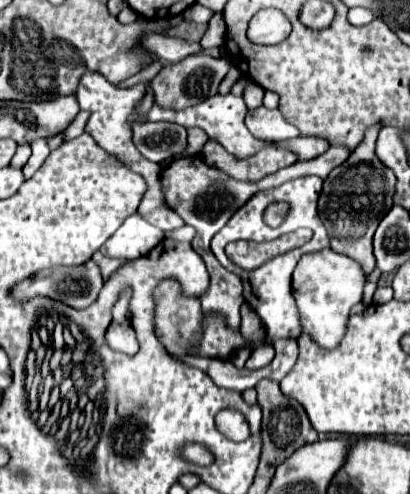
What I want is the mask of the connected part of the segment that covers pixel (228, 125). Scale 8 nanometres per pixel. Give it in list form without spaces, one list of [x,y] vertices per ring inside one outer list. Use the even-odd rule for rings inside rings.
[[[227,94],[227,96],[211,96],[207,98],[205,102],[197,104],[197,106],[191,106],[191,108],[185,108],[185,110],[165,110],[165,108],[159,108],[157,104],[153,106],[153,110],[149,112],[149,122],[159,122],[159,120],[167,120],[167,122],[175,122],[175,124],[181,124],[185,128],[193,128],[193,126],[199,126],[207,132],[207,136],[211,140],[219,140],[219,144],[223,144],[223,148],[227,148],[227,152],[231,152],[231,156],[239,156],[243,160],[243,156],[253,156],[255,152],[259,152],[259,148],[267,146],[265,140],[257,140],[249,134],[247,126],[245,125],[245,116],[247,114],[247,107],[241,96],[233,96],[233,94]]]

